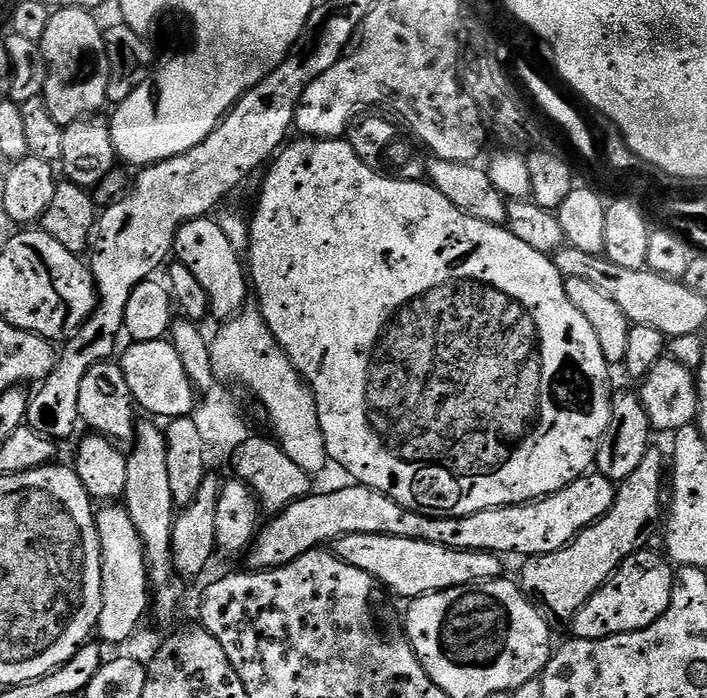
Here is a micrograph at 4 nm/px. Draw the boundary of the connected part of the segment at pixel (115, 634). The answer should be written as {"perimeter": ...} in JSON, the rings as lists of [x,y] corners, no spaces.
{"perimeter":[[[104,506],[96,512],[96,529],[102,558],[102,610],[98,636],[105,645],[124,644],[150,612],[150,583],[142,538],[124,506]]]}

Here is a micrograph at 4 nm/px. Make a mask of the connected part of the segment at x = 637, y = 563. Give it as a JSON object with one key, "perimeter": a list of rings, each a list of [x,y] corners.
{"perimeter":[[[641,550],[627,556],[616,573],[578,610],[570,625],[575,639],[601,640],[614,634],[637,632],[666,614],[674,586],[674,568],[659,551],[652,551]]]}

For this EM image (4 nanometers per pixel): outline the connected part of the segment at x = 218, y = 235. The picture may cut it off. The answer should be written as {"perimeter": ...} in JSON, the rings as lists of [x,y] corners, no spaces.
{"perimeter":[[[212,218],[186,222],[176,231],[174,256],[179,263],[186,266],[186,270],[190,270],[190,274],[194,274],[194,278],[198,278],[198,282],[206,290],[210,298],[210,316],[213,321],[216,319],[227,322],[245,311],[244,299],[250,296],[246,264],[243,259],[240,261],[241,253],[230,242],[230,238],[222,234],[219,222]]]}

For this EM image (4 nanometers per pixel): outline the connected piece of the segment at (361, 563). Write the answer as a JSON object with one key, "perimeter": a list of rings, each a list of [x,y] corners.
{"perimeter":[[[346,534],[334,542],[334,555],[358,570],[366,570],[377,585],[389,588],[396,596],[405,596],[411,602],[419,596],[434,594],[451,588],[469,588],[472,584],[484,584],[487,580],[499,580],[505,575],[504,564],[495,552],[467,552],[450,550],[446,546],[434,546],[434,542],[414,542],[414,538],[394,538],[386,534]]]}

